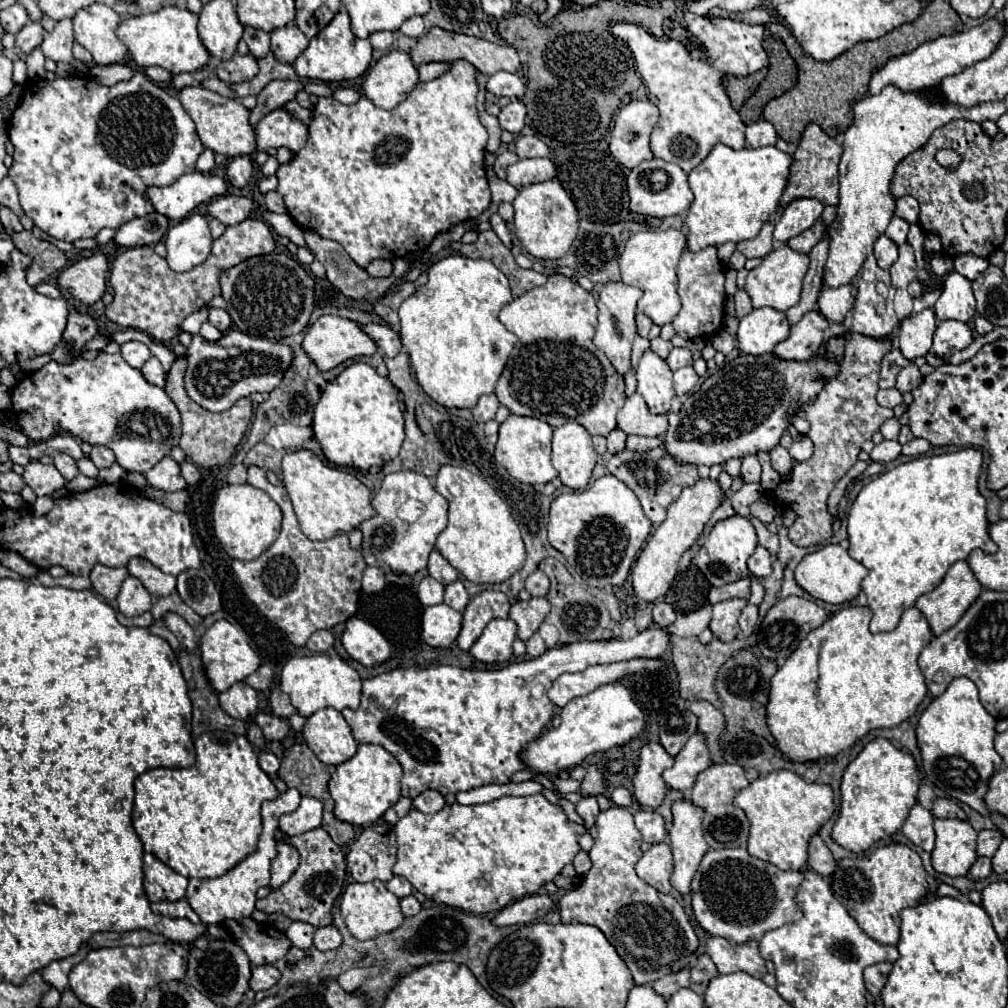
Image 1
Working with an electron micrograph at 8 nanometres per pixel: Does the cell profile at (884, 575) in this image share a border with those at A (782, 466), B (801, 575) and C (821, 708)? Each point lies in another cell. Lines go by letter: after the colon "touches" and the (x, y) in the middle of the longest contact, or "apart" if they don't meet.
A: apart
B: touches (860, 563)
C: touches (885, 631)

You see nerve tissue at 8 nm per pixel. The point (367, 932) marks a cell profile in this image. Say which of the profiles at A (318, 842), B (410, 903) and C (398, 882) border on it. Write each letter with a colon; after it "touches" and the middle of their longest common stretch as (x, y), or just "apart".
A: touches (341, 892)
B: touches (401, 909)
C: touches (391, 891)

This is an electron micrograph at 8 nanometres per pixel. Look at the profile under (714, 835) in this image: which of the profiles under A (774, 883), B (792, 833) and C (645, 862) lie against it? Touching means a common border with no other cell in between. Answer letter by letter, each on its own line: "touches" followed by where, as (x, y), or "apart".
A: touches (727, 847)
B: touches (744, 813)
C: apart

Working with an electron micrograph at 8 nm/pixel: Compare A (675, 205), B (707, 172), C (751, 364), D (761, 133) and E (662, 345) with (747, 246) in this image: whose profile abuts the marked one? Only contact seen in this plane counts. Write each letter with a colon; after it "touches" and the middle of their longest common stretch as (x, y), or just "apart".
A: apart
B: touches (756, 234)
C: apart
D: apart
E: apart

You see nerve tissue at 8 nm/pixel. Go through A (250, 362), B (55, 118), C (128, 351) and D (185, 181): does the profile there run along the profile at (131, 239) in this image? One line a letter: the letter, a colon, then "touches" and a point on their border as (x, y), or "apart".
A: apart
B: touches (135, 218)
C: apart
D: touches (163, 215)

